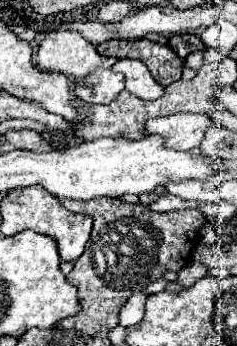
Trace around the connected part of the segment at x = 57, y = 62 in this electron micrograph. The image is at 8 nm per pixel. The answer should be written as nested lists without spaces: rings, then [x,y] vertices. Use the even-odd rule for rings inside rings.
[[[54,31],[38,47],[38,67],[50,73],[64,73],[72,77],[84,77],[96,71],[96,67],[110,69],[116,59],[100,55],[96,45],[86,41],[78,31]]]

